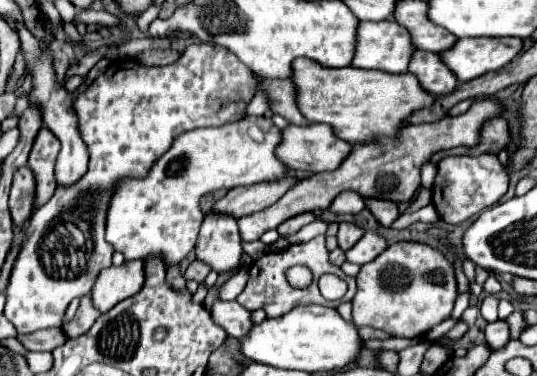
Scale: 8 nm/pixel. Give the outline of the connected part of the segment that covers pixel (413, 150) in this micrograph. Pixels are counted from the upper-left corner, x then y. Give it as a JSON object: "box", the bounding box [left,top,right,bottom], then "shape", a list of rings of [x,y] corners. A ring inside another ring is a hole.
{"box":[238,99,506,241],"shape":[[[476,99],[472,101],[472,107],[458,115],[458,117],[444,117],[432,123],[422,123],[422,125],[410,125],[406,133],[402,133],[402,141],[398,145],[390,145],[390,141],[382,141],[382,145],[356,145],[346,157],[346,163],[340,165],[338,171],[334,173],[314,173],[290,187],[276,203],[270,207],[240,217],[238,227],[240,227],[240,237],[242,241],[258,241],[262,233],[276,229],[280,223],[284,223],[290,217],[296,217],[306,211],[316,211],[316,209],[326,209],[330,201],[344,189],[354,189],[362,197],[368,199],[384,199],[384,201],[394,201],[394,203],[410,203],[420,189],[420,169],[430,161],[430,157],[438,151],[446,151],[450,147],[474,147],[480,143],[480,129],[484,127],[486,121],[500,117],[506,111],[506,107],[496,101],[496,99]]]}

